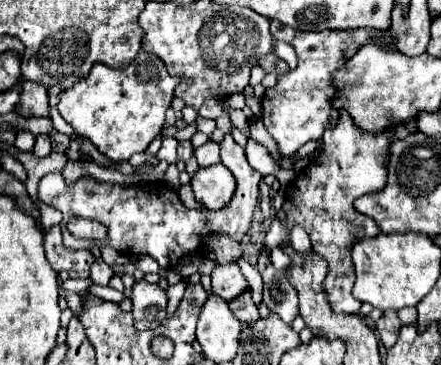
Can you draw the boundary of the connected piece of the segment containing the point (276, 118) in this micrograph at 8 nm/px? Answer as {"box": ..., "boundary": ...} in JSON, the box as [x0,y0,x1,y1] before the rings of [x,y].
{"box":[261,21,393,157],"boundary":[[[271,21],[271,35],[277,41],[285,41],[293,45],[297,53],[297,69],[285,75],[279,75],[277,85],[273,89],[265,89],[265,97],[261,100],[263,123],[267,133],[279,143],[279,151],[283,157],[293,157],[299,147],[307,141],[317,141],[323,137],[325,129],[335,127],[339,113],[331,107],[331,89],[327,89],[327,81],[331,81],[331,73],[339,69],[351,55],[355,55],[365,43],[377,39],[385,41],[385,45],[393,43],[391,31],[301,31],[291,29],[287,25],[279,25],[279,21]]]}

